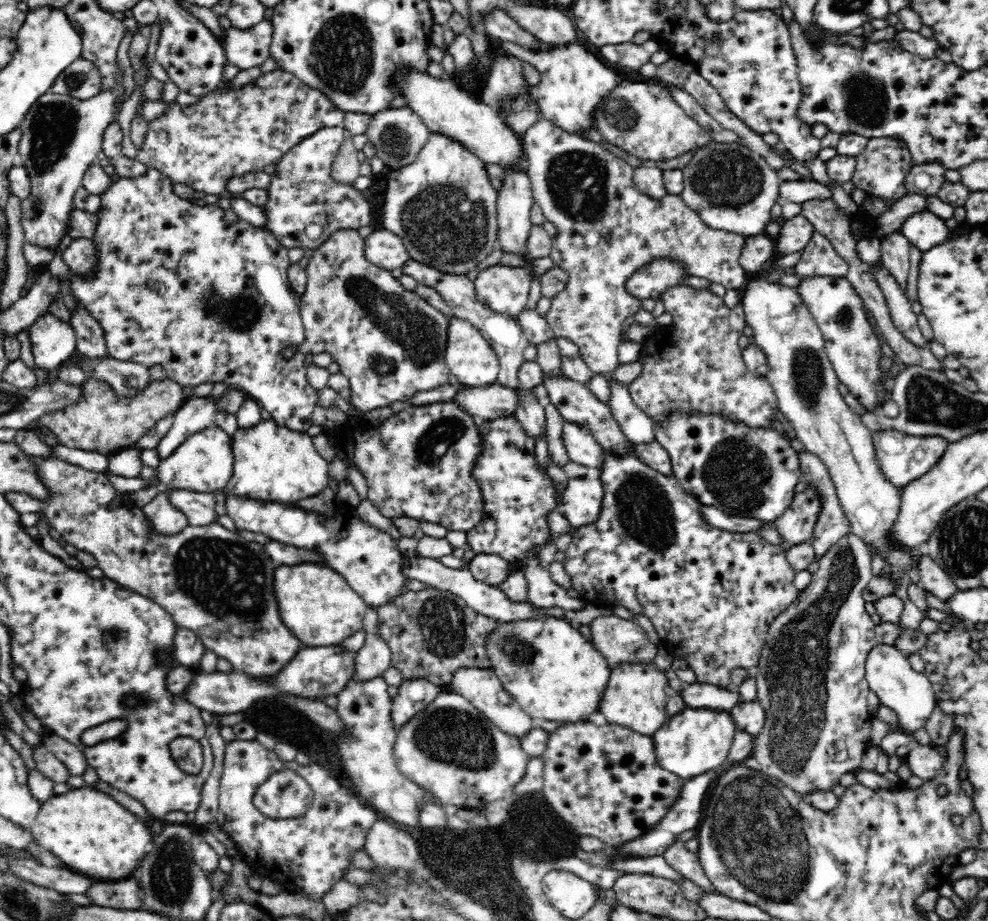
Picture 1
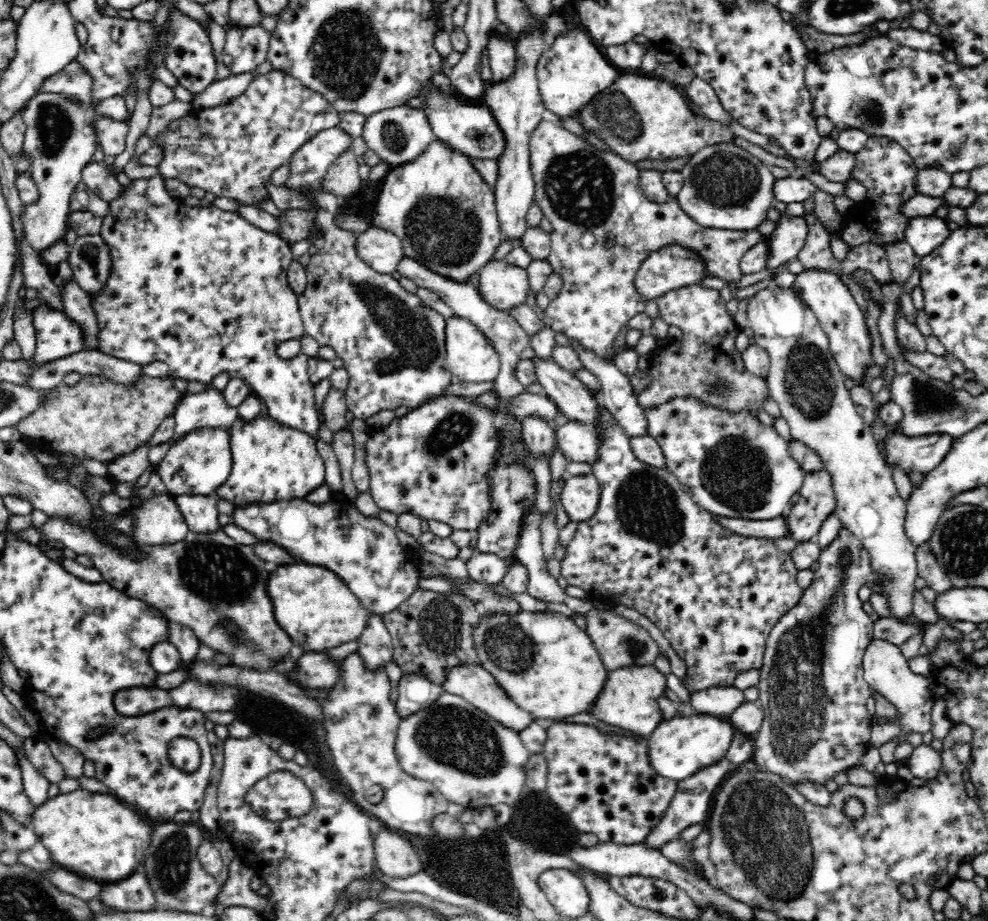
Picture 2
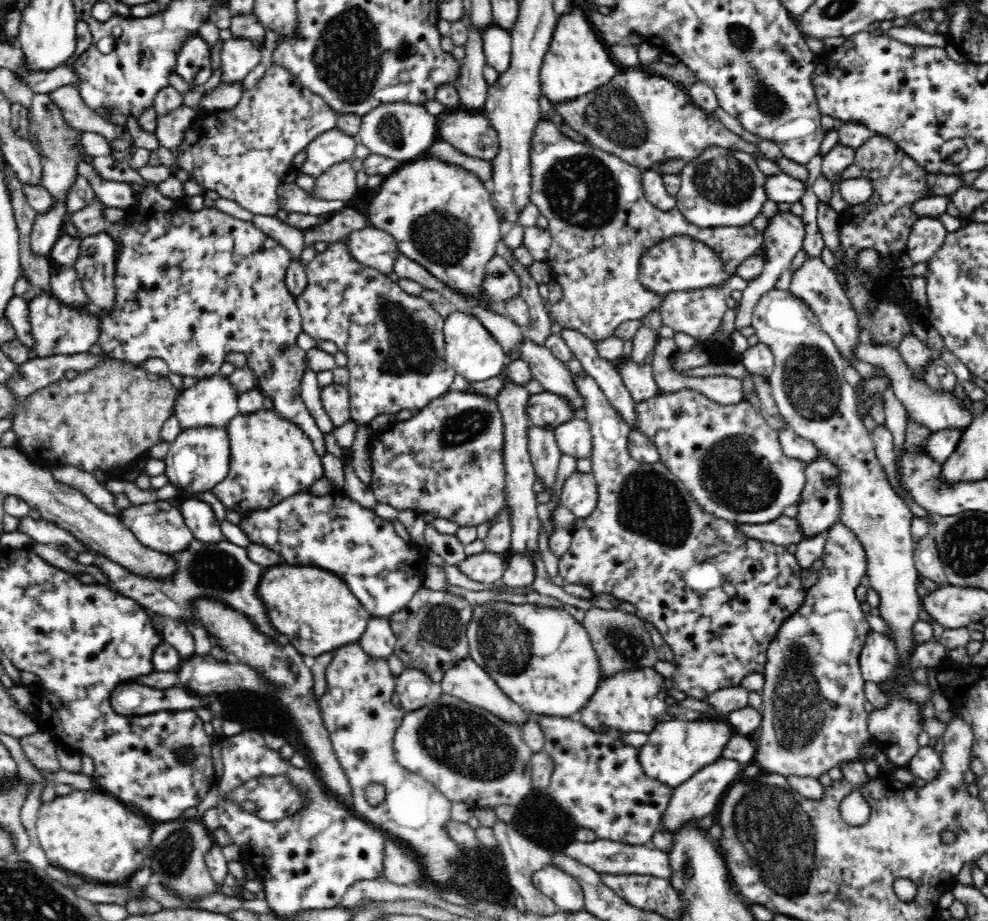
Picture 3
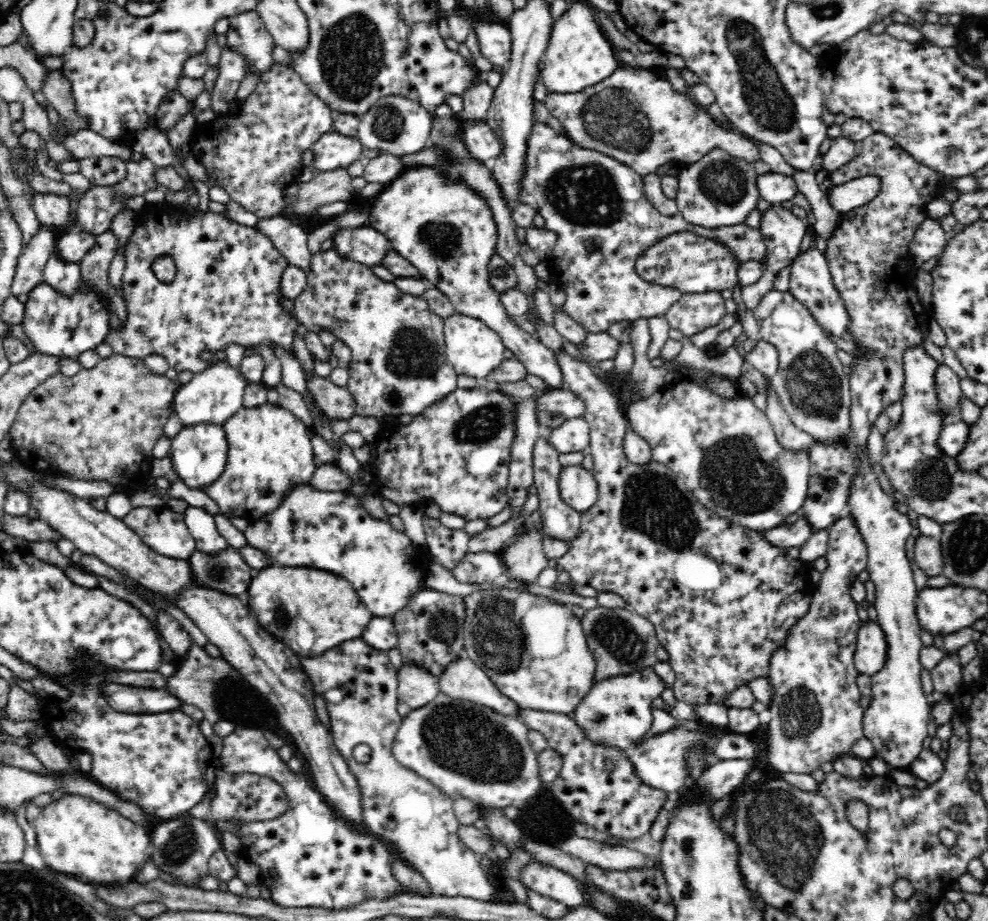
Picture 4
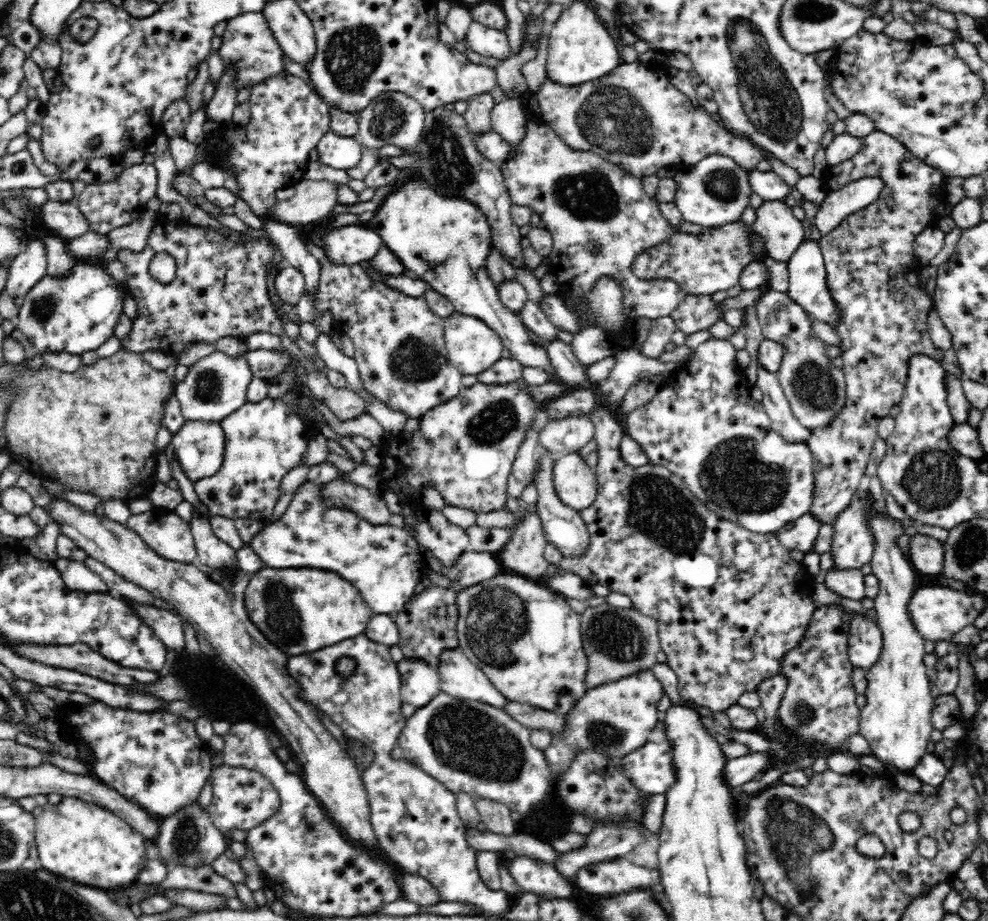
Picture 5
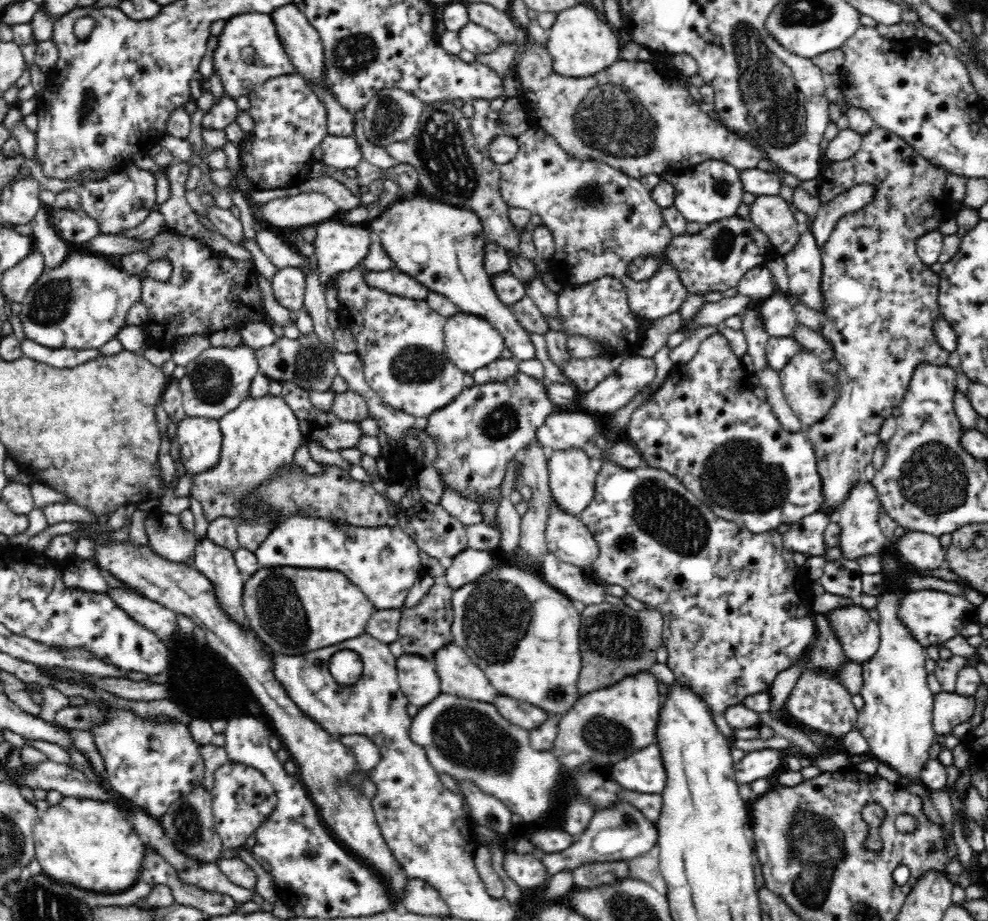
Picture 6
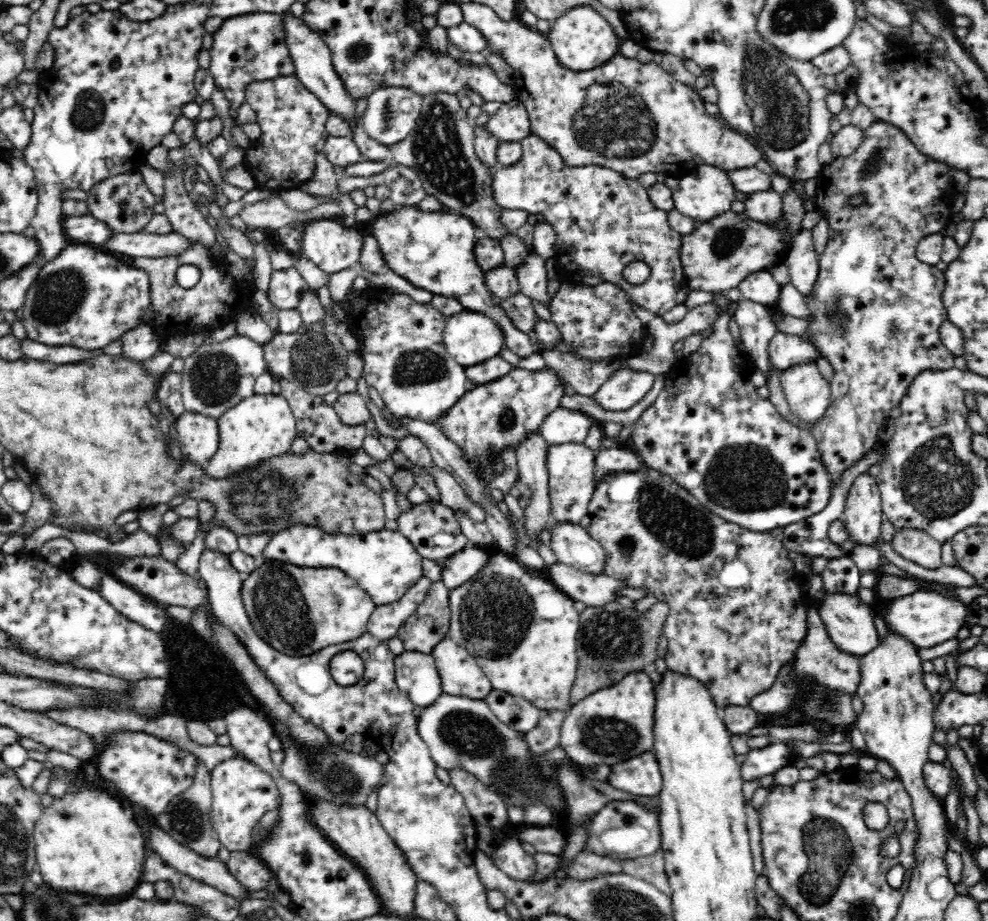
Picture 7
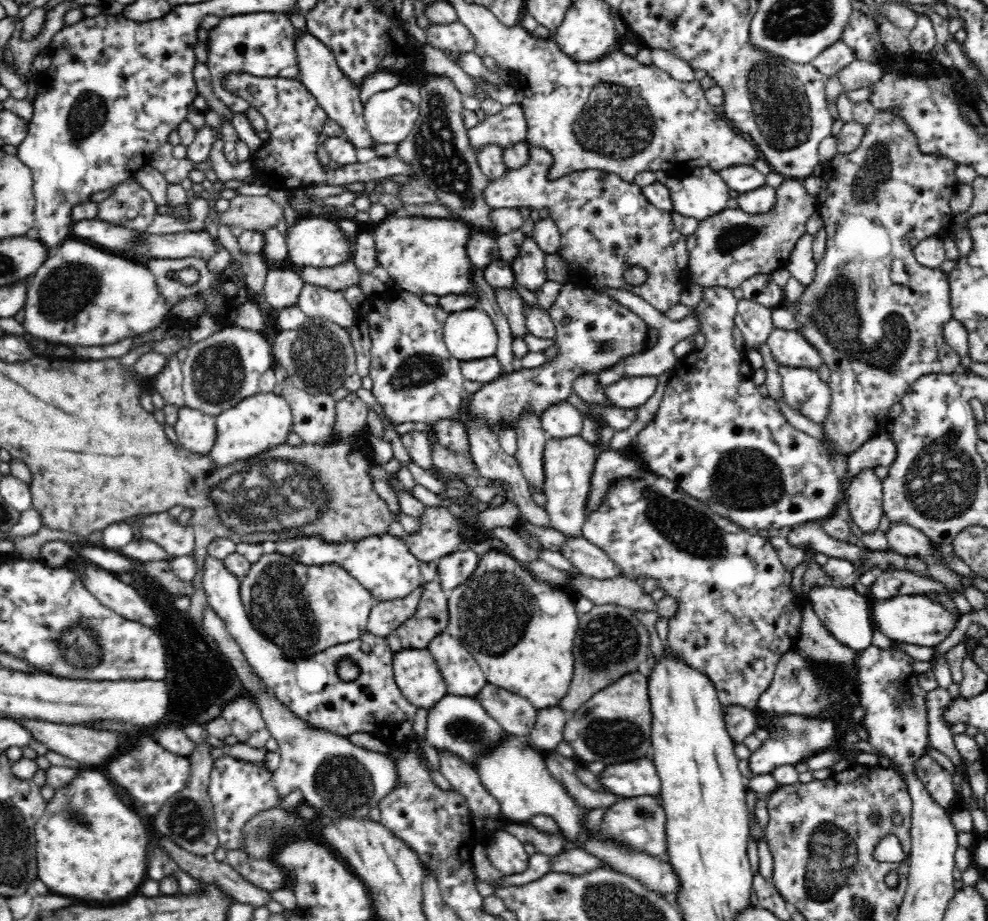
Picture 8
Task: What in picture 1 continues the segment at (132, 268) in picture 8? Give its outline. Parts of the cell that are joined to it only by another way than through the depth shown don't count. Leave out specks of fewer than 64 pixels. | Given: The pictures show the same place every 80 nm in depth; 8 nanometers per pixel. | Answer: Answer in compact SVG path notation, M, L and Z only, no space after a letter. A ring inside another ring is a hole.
M49 311L29 326L34 362L40 369L52 370L77 351L77 338L71 323Z

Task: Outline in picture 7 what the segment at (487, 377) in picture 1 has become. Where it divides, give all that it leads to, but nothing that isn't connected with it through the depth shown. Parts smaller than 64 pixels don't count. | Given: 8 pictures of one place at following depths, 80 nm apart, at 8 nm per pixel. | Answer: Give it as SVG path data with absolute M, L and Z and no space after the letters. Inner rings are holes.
M465 308L462 312L447 317L443 330L443 343L447 348L447 353L458 364L469 367L500 355L504 346L504 336L494 319L484 313Z

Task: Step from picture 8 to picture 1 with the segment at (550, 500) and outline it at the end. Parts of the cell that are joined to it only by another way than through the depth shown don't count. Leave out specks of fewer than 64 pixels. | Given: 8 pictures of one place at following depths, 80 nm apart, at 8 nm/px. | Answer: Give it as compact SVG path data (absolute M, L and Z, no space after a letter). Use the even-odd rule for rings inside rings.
M588 467L584 477L568 480L562 497L562 514L575 528L592 524L598 518L604 496L600 475L600 469Z

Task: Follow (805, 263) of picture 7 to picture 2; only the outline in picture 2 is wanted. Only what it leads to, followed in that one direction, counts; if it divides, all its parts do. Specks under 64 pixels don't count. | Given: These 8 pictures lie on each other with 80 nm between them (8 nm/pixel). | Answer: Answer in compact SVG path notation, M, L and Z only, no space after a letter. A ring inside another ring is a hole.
M815 268L804 269L796 274L792 287L794 292L798 293L798 296L818 317L821 327L828 335L830 350L833 352L842 374L855 380L858 386L862 386L864 368L872 364L870 333L868 333L864 313L854 301L850 290L840 281L837 274L829 270L816 270Z

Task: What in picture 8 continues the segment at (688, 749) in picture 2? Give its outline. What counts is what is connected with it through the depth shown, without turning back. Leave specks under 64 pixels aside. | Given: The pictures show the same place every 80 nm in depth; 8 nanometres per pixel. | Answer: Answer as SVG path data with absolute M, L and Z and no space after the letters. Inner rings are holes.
M650 756L605 766L596 776L603 792L619 798L637 796L658 796L661 780Z

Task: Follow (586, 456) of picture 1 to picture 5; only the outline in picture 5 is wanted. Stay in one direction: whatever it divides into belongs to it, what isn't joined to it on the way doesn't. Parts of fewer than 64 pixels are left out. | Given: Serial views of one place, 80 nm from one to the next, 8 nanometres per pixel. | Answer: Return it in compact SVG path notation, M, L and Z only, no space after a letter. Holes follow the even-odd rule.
M588 416L549 419L539 431L539 443L550 453L578 453L596 434L594 423Z

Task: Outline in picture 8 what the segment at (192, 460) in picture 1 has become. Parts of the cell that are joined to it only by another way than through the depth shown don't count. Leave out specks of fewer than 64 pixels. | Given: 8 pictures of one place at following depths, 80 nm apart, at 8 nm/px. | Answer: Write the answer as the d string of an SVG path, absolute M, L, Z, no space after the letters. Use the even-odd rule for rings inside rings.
M188 406L179 407L178 413L178 421L174 424L178 443L186 451L209 454L215 444L216 418Z

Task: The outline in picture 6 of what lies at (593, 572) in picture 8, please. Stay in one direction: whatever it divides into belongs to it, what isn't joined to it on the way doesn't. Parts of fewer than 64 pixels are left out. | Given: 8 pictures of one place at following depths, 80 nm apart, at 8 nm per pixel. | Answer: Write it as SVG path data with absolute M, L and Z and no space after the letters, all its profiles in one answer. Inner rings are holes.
M555 502L549 506L546 545L548 552L562 562L587 571L592 571L591 566L600 554L598 543L582 520L562 511Z

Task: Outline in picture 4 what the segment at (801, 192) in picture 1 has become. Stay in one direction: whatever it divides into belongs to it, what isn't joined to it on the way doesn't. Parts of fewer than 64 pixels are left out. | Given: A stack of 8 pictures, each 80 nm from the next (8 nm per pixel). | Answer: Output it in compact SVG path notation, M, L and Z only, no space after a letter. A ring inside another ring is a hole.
M772 171L766 172L766 174L758 174L756 176L756 187L758 187L761 198L772 205L791 200L798 192L798 187L796 187L792 177Z

